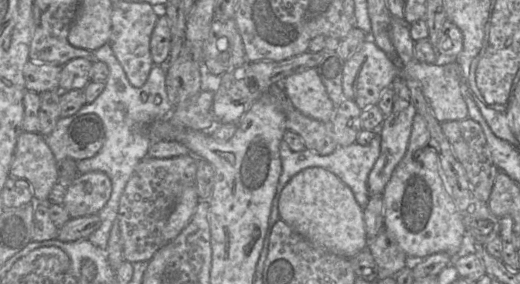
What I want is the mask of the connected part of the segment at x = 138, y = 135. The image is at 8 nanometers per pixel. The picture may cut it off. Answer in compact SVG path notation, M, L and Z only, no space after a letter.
M108 44L91 51L92 56L108 66L109 75L104 82L101 94L90 104L85 104L76 115L93 114L98 116L104 126L105 139L99 152L88 159L76 163L77 173L102 171L112 183L112 194L106 206L99 212L100 225L88 237L95 246L106 250L111 229L117 221L119 199L137 165L149 157L149 146L153 141L148 135L148 126L159 119L166 118L174 109L166 92L165 67L154 65L145 84L138 88L128 81L126 74Z

